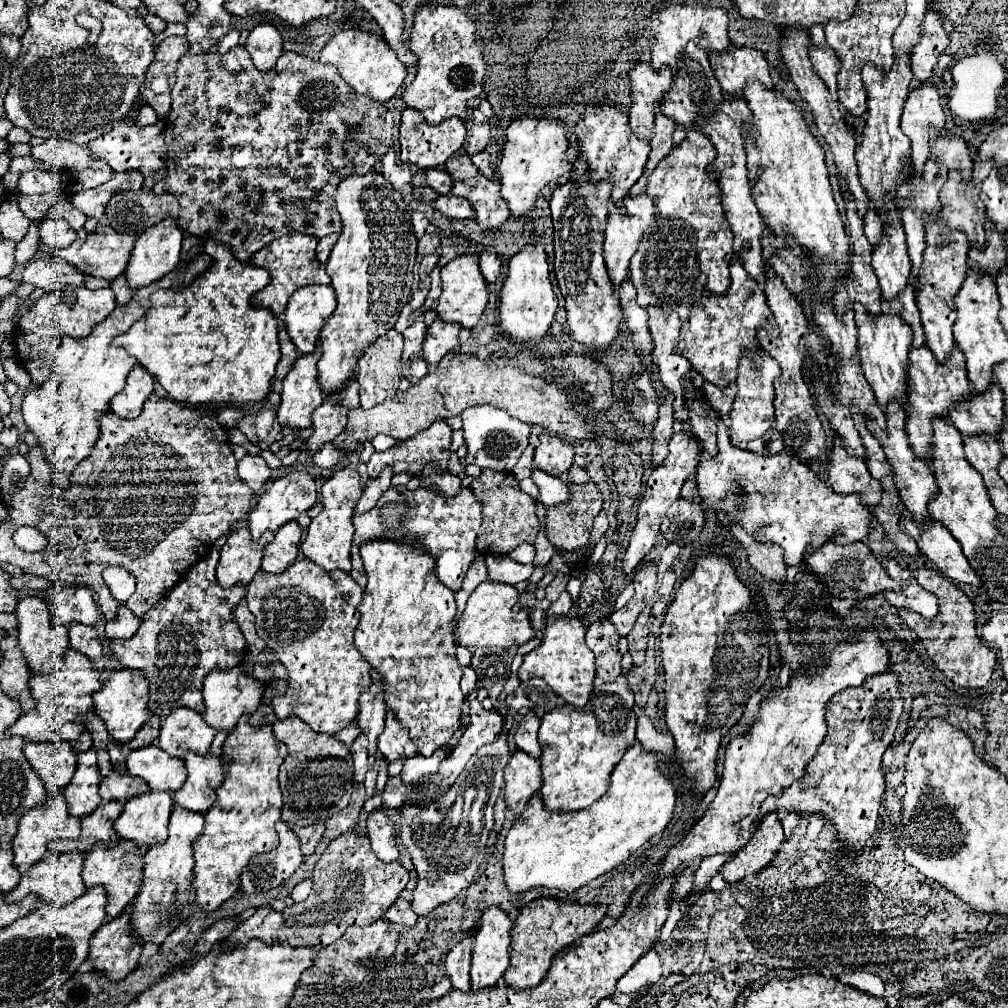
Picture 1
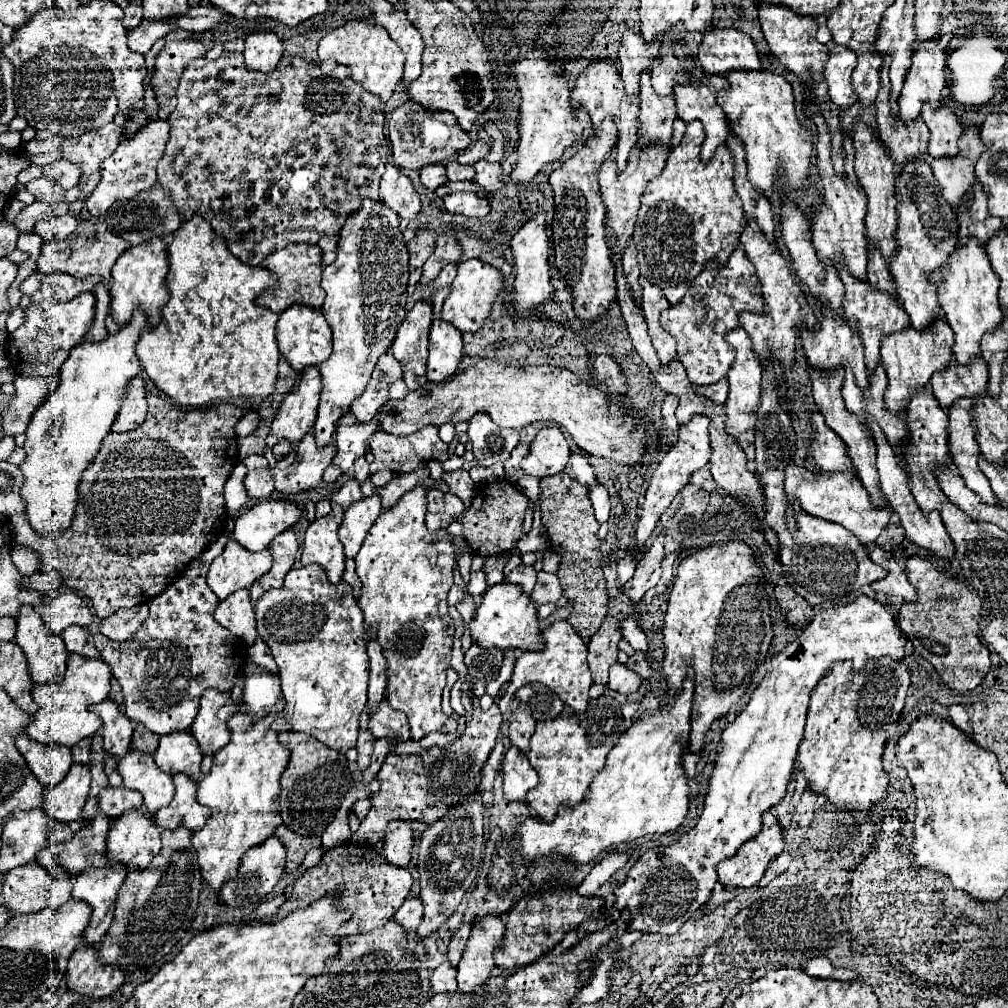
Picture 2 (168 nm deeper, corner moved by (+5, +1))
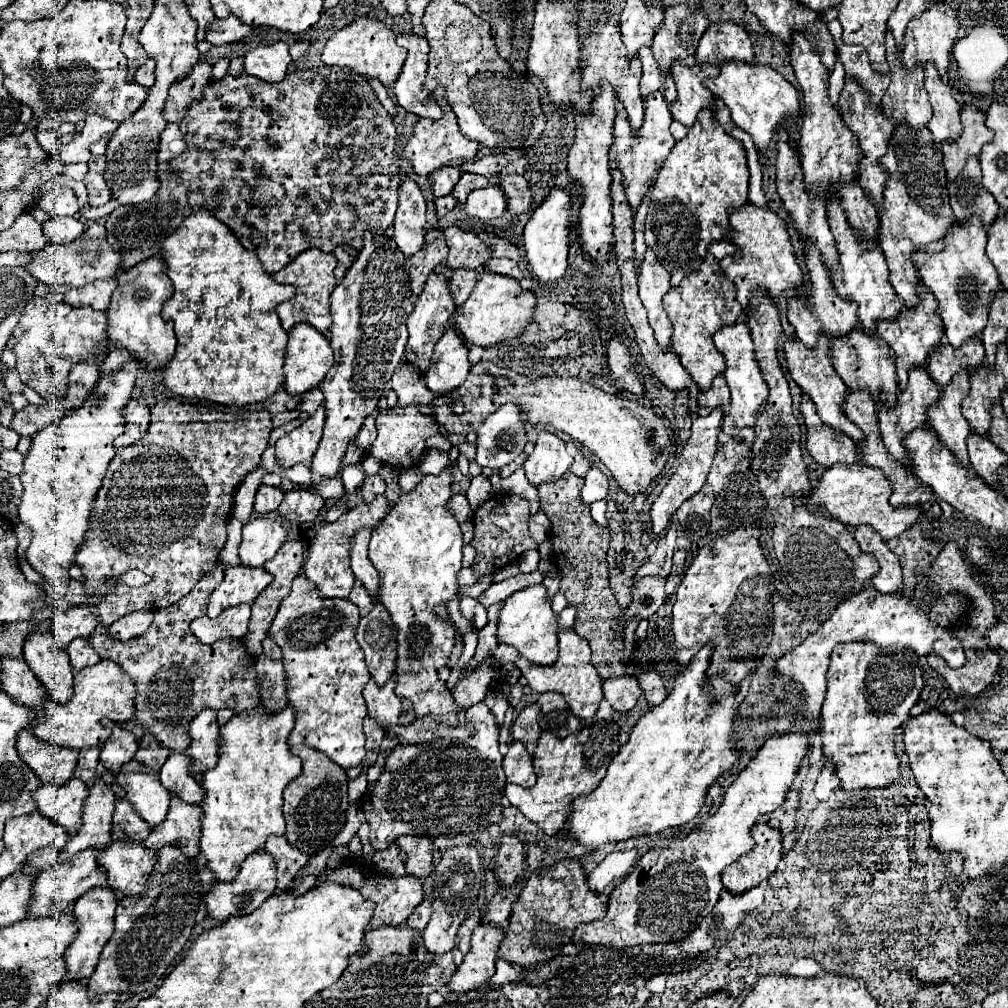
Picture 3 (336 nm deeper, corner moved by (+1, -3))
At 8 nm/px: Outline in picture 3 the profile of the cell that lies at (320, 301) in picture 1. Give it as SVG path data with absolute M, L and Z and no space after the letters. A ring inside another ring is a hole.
M297 325L289 333L285 357L285 391L303 395L315 389L333 367L333 351L323 333L311 325Z

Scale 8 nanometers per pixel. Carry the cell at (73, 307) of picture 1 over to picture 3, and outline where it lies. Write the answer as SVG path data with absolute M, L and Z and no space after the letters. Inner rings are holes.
M33 297L21 311L19 323L13 331L17 339L13 353L17 357L17 371L21 381L37 391L47 401L63 399L69 387L69 371L79 361L105 359L107 315L95 309L75 309L67 303L47 303L41 297Z

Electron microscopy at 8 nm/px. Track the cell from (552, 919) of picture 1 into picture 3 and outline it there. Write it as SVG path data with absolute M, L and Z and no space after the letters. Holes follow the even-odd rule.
M561 859L553 867L537 869L513 903L509 927L499 945L499 957L517 965L545 963L561 953L563 945L571 941L577 925L603 919L605 911L607 905L589 889L579 859Z

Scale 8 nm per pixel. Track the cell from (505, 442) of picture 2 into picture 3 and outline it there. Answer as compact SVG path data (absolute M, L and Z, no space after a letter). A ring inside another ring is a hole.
M513 403L501 405L477 431L477 465L501 469L523 453L527 431L521 411Z

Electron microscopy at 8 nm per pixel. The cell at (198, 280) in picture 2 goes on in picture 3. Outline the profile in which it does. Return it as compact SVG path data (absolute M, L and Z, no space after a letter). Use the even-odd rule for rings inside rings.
M199 209L195 213L191 213L183 225L171 235L167 237L167 241L163 241L161 245L161 257L167 265L167 275L175 287L175 293L173 297L163 305L163 315L169 315L169 319L175 321L175 335L177 335L177 351L175 351L175 357L173 361L169 361L169 365L163 369L163 381L165 385L181 395L181 397L197 397L197 399L205 399L209 403L219 403L219 405L251 405L251 403L259 403L259 401L265 401L269 395L275 393L275 389L279 389L285 381L285 375L283 375L283 359L285 359L285 347L287 347L287 331L283 331L281 327L281 321L275 313L277 305L283 303L283 301L289 301L293 295L295 295L295 289L291 285L279 285L277 281L273 281L273 277L269 273L263 271L259 259L249 253L247 249L243 249L243 245L237 241L237 237L231 233L231 229L227 225L223 225L219 219L215 219L215 215L207 209Z

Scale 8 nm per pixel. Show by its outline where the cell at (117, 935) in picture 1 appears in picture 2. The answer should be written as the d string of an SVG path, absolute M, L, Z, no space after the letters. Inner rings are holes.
M85 945L69 957L65 981L71 991L89 997L109 997L123 985L125 973L119 965L103 965L97 955L97 945Z

